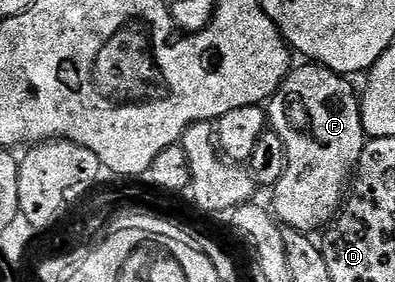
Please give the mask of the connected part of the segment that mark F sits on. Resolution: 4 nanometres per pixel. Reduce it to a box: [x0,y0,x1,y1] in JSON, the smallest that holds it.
[268,62,368,234]

